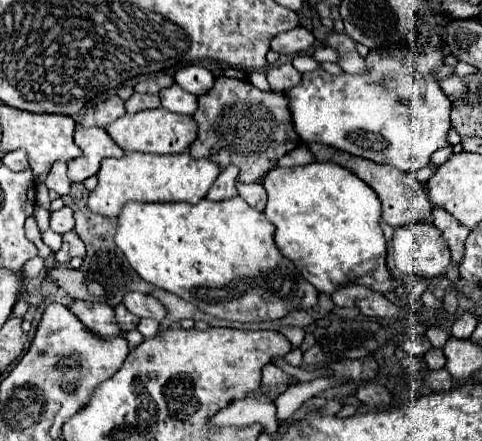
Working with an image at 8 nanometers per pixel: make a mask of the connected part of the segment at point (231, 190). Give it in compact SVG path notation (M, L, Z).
M229 165L221 171L221 175L215 179L215 183L211 185L207 199L211 201L223 201L223 199L231 199L237 197L237 177L239 177L239 169L235 165Z

